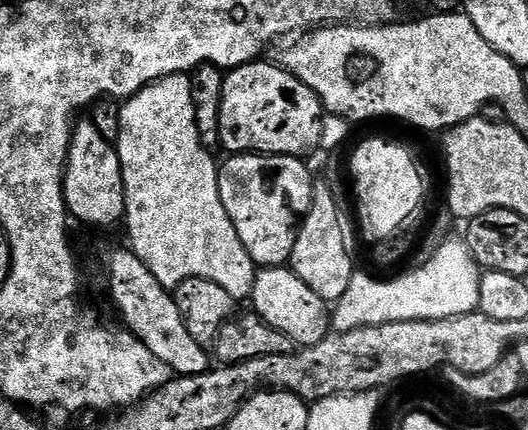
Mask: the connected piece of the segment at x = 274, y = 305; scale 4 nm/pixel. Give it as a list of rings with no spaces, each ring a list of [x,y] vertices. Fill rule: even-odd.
[[[289,267],[259,268],[254,274],[253,301],[253,312],[276,327],[276,331],[284,331],[284,335],[288,335],[288,339],[292,339],[300,347],[320,343],[320,339],[324,339],[332,331],[332,313],[327,302],[322,301],[320,295],[316,295],[316,291],[312,291],[312,287],[308,287],[308,283],[304,283],[304,279],[300,279]]]

